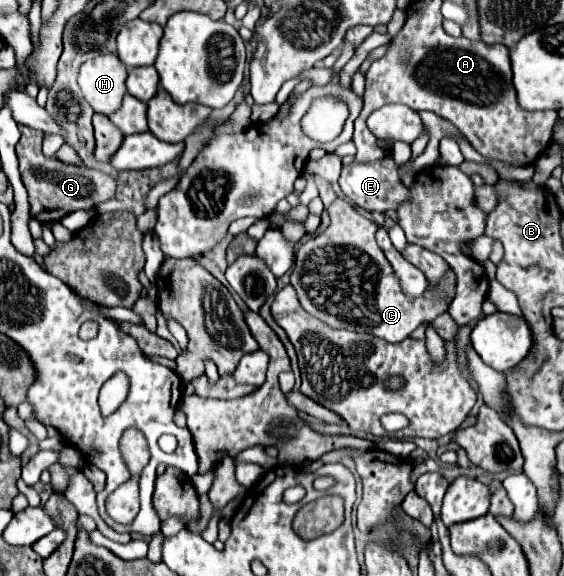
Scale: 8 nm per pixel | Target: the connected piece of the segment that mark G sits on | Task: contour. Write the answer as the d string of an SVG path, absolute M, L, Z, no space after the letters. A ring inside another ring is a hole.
M21 127L21 141L17 143L17 157L19 157L19 171L21 179L29 193L29 205L31 205L31 217L37 217L41 211L51 211L51 221L59 221L71 211L79 209L93 209L103 201L109 201L115 197L117 183L107 173L87 169L87 167L75 167L61 163L57 159L47 159L41 153L41 141L43 131L35 131L31 127Z

